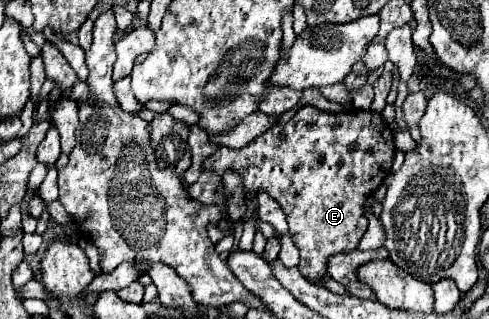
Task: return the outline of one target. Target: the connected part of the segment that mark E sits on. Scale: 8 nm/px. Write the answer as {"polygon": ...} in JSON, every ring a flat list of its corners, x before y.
{"polygon":[[302,106,292,120,286,124,272,126,262,136,252,140,248,146,240,150,232,150,222,146,220,156,218,152,204,160,204,170,216,170,222,174,222,170,238,170,244,176,244,186,248,190,266,190,284,210,288,226,290,226,290,238,300,250,300,272,314,284,322,286,330,280,328,274,328,260,332,254,356,250,360,238,364,236,368,228,366,218,366,200,378,190,382,184,386,172,390,172,392,160,394,160,396,148,394,148,394,136,388,126,388,122,382,118,382,114,372,110,348,110,338,114,322,112,314,106]]}

